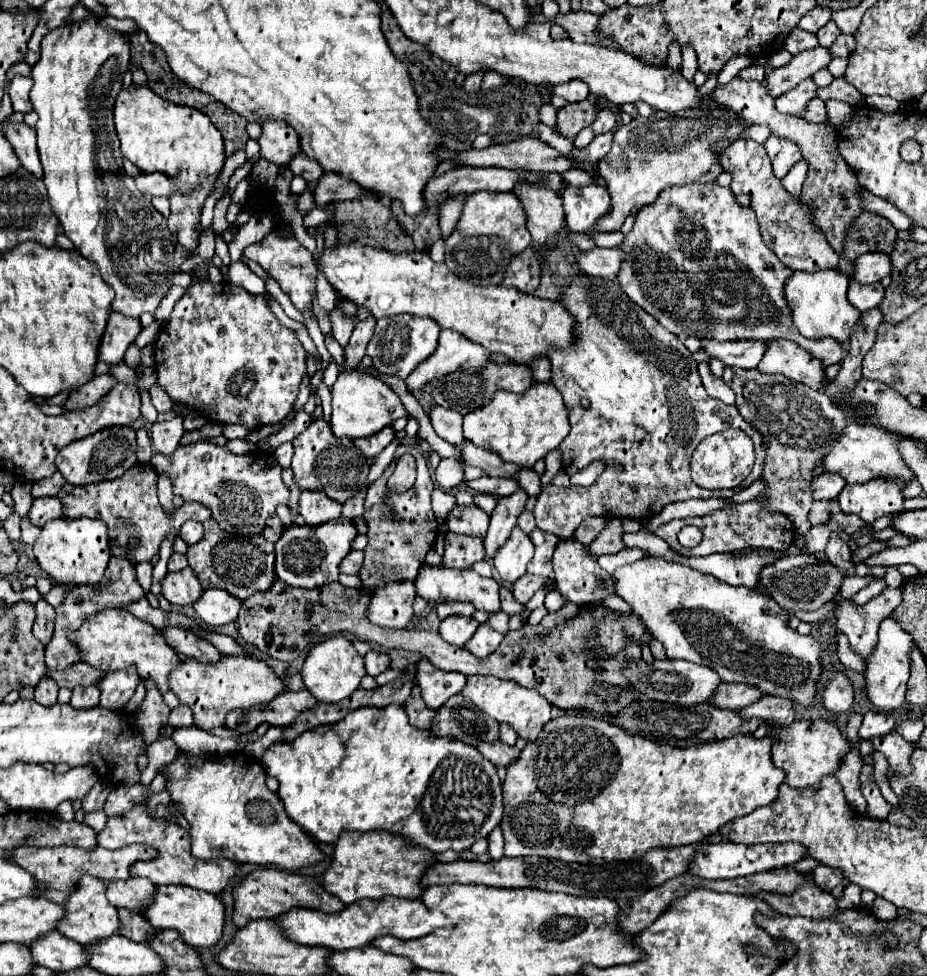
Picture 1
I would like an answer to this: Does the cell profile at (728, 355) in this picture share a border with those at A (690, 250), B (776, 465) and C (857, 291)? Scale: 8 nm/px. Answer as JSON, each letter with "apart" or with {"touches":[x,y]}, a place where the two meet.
{"A":{"touches":[731,340]},"B":{"touches":[740,367]},"C":"apart"}

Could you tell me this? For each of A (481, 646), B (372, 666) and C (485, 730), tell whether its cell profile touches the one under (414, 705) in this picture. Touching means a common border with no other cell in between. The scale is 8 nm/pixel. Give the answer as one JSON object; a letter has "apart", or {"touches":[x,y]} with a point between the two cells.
{"A":"apart","B":"apart","C":{"touches":[433,720]}}

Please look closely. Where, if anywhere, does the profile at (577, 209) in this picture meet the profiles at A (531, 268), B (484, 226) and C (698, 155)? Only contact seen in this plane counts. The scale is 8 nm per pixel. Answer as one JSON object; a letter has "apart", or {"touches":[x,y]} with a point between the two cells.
{"A":"apart","B":"apart","C":{"touches":[603,214]}}

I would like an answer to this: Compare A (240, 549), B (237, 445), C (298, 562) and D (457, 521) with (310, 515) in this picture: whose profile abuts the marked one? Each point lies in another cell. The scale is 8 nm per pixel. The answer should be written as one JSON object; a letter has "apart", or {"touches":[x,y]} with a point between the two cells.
{"A":"apart","B":"apart","C":{"touches":[323,522]},"D":"apart"}

